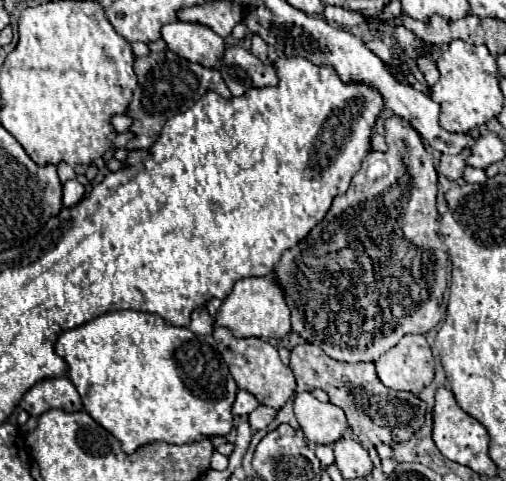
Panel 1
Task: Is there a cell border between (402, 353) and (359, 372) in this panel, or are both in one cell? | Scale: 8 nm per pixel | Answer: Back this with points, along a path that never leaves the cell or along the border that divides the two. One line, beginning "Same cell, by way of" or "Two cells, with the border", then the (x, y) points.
Two cells, with the border (374, 362), (378, 379), (382, 382), (382, 385), (385, 385), (386, 387), (388, 387), (388, 389), (393, 389), (394, 391), (410, 392), (418, 396)

